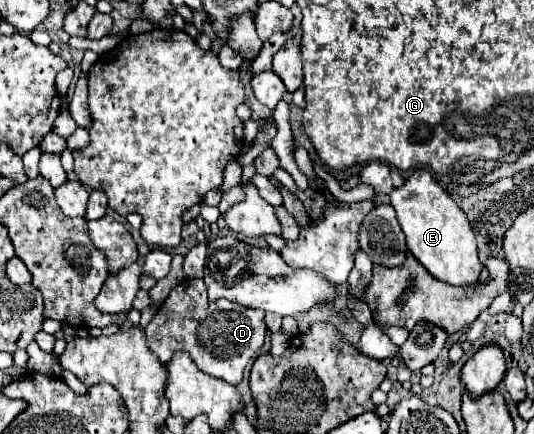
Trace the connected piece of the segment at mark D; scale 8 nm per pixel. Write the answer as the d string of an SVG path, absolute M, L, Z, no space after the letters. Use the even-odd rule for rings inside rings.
M194 278L183 281L169 293L163 307L145 327L145 333L149 349L159 357L161 363L167 363L175 351L187 351L201 371L231 385L239 385L247 363L265 345L267 327L265 311L247 309L227 299L219 299L209 305L203 279Z

